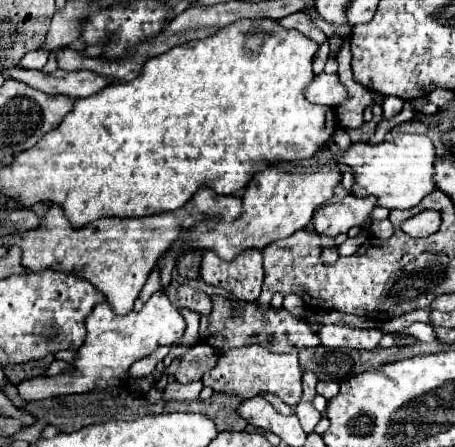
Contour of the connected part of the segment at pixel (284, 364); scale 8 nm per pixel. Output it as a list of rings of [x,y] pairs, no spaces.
[[[245,345],[245,347],[229,349],[219,355],[215,369],[205,373],[203,383],[213,391],[225,391],[241,399],[249,399],[263,391],[269,391],[275,393],[283,403],[295,407],[301,401],[299,349],[291,347],[289,353],[271,353],[267,347],[261,345]]]

